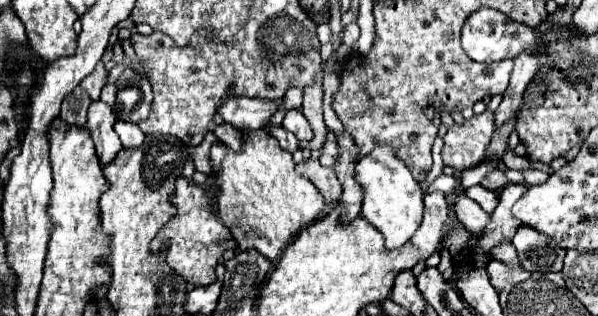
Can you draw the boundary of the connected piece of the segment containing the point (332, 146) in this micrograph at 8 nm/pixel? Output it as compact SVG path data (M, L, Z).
M329 131L323 149L321 149L321 157L319 157L321 165L325 165L325 167L333 167L333 163L335 163L335 159L337 159L338 152L339 148L336 138L334 134Z

